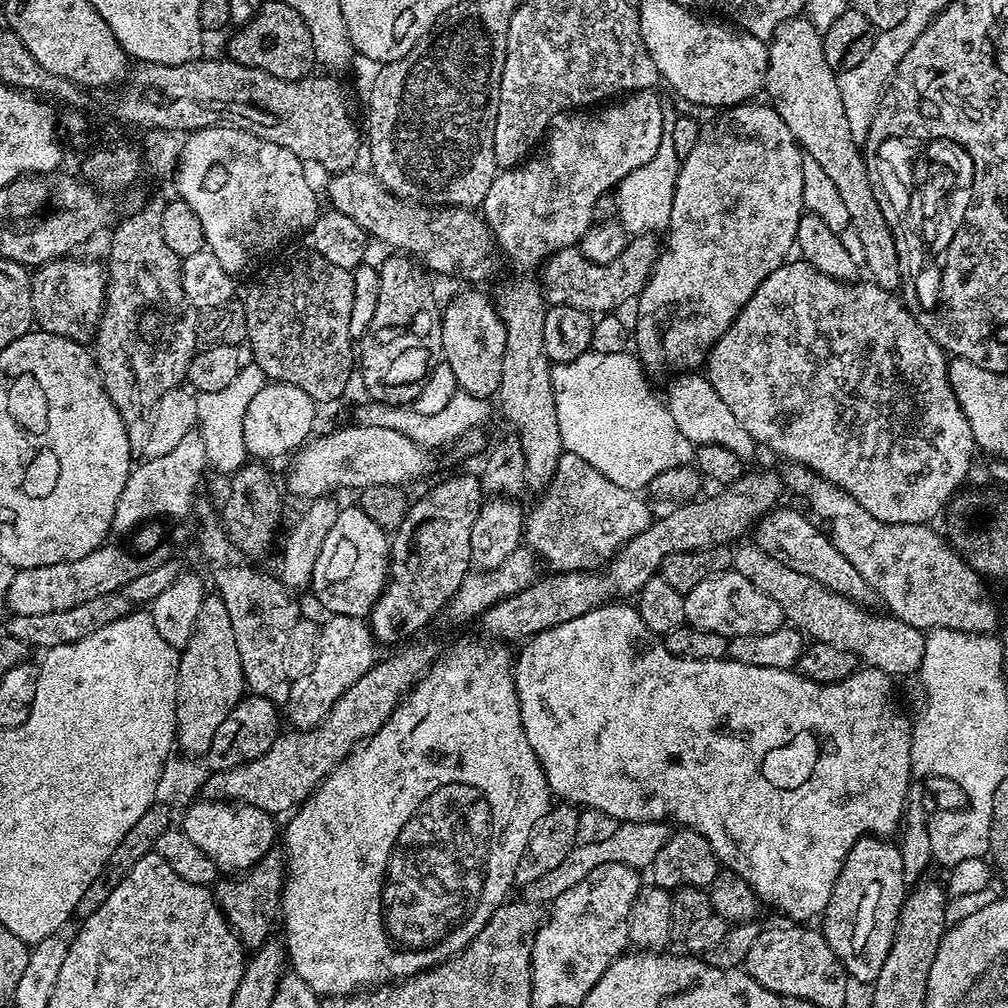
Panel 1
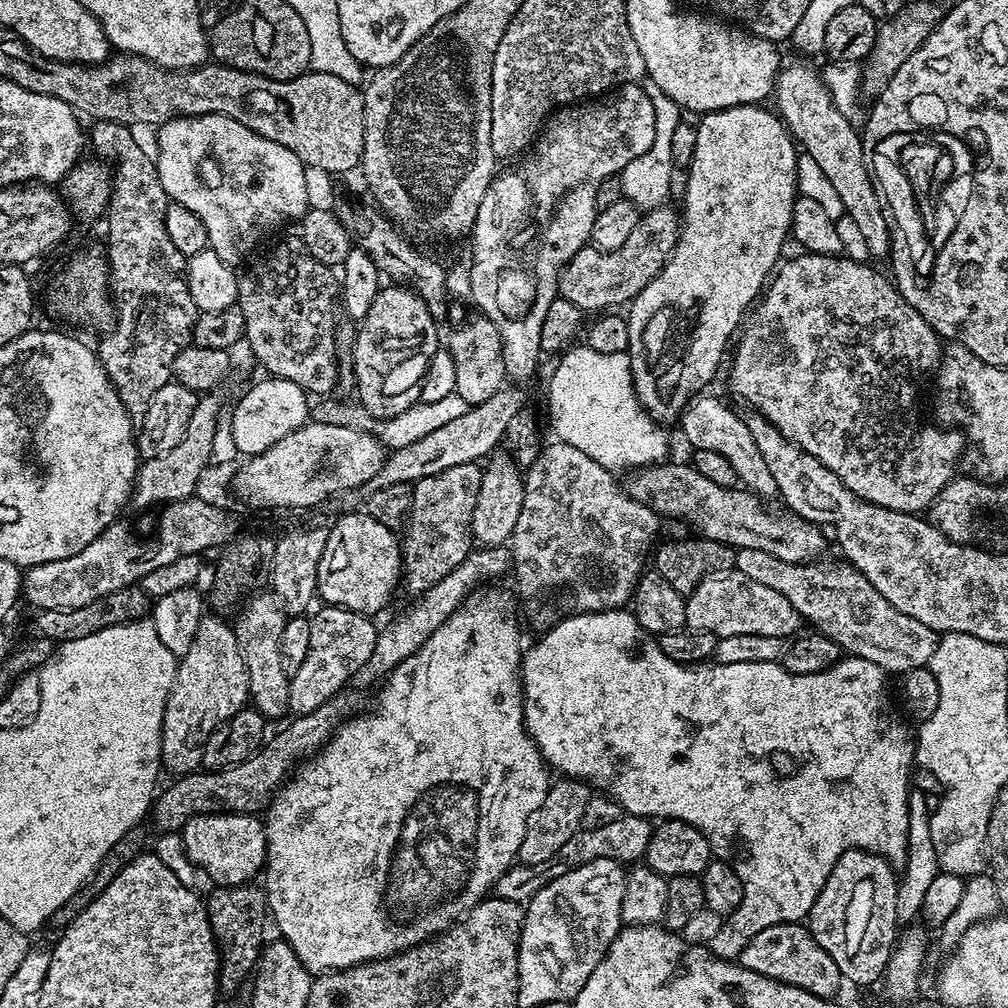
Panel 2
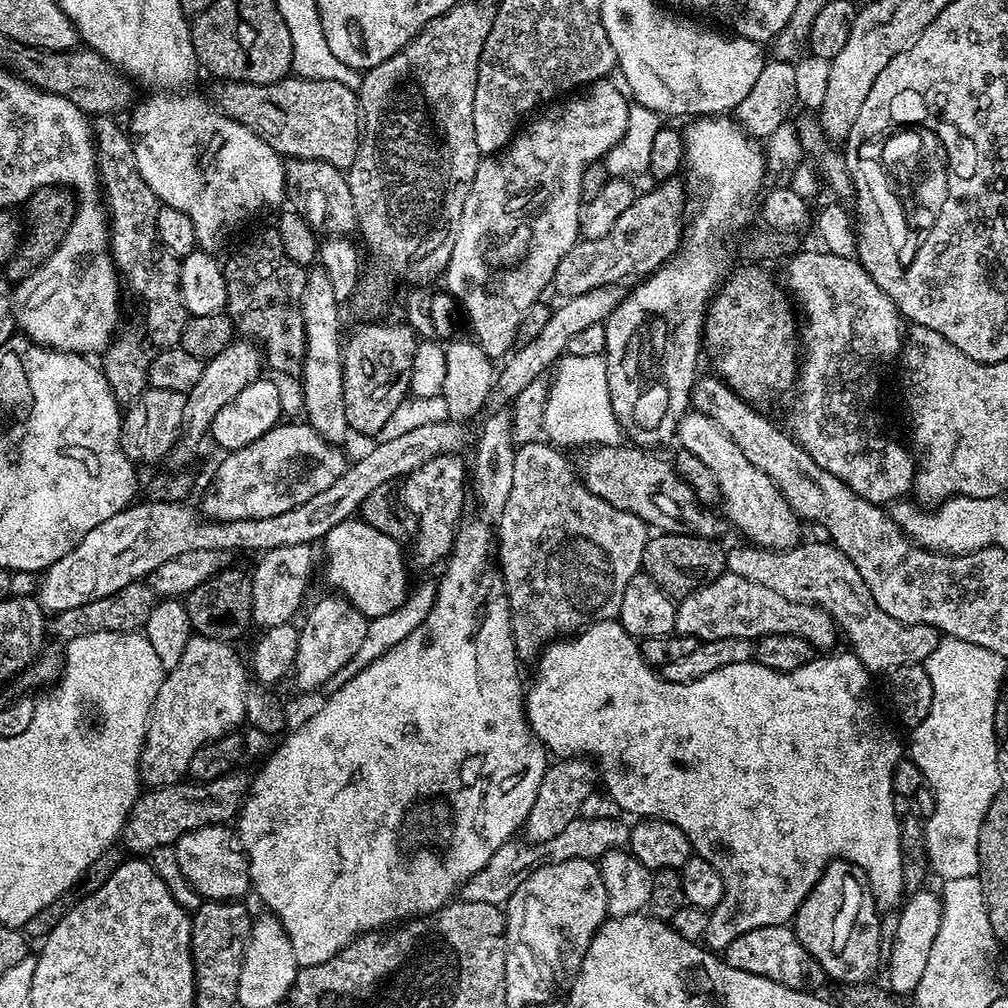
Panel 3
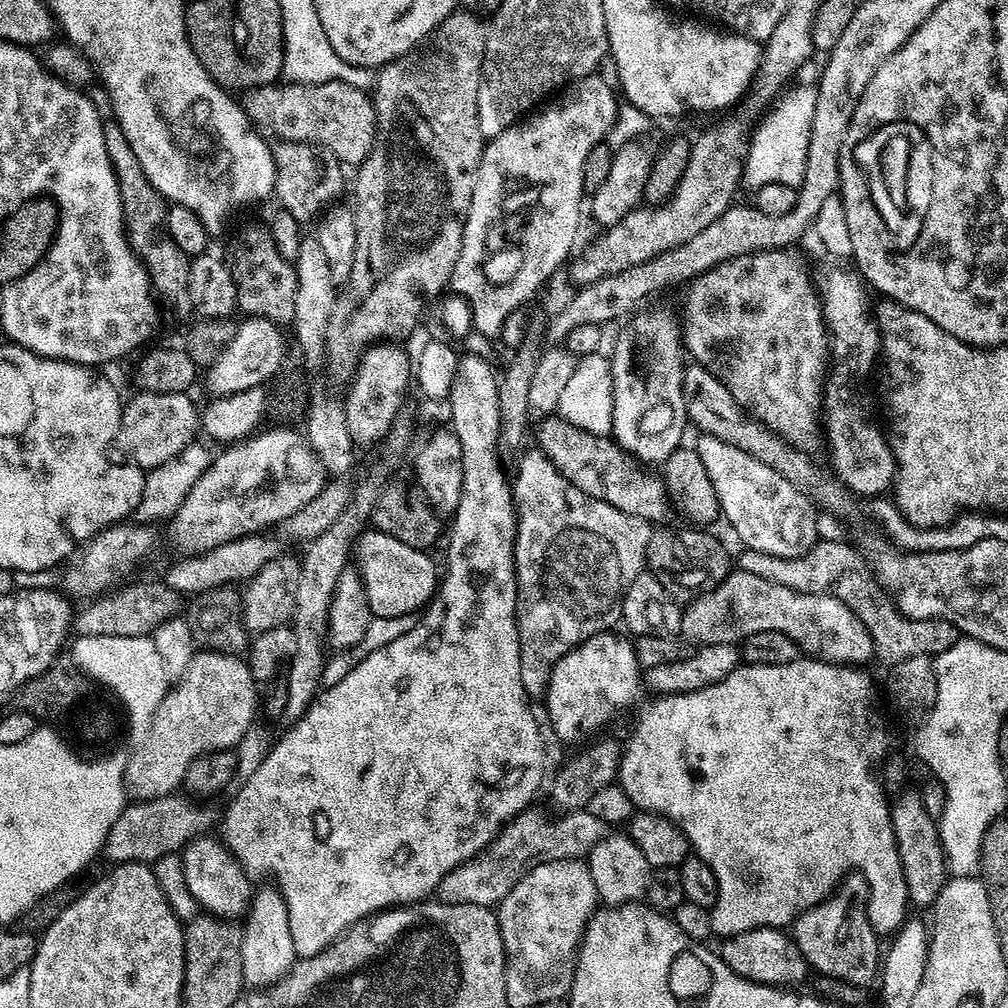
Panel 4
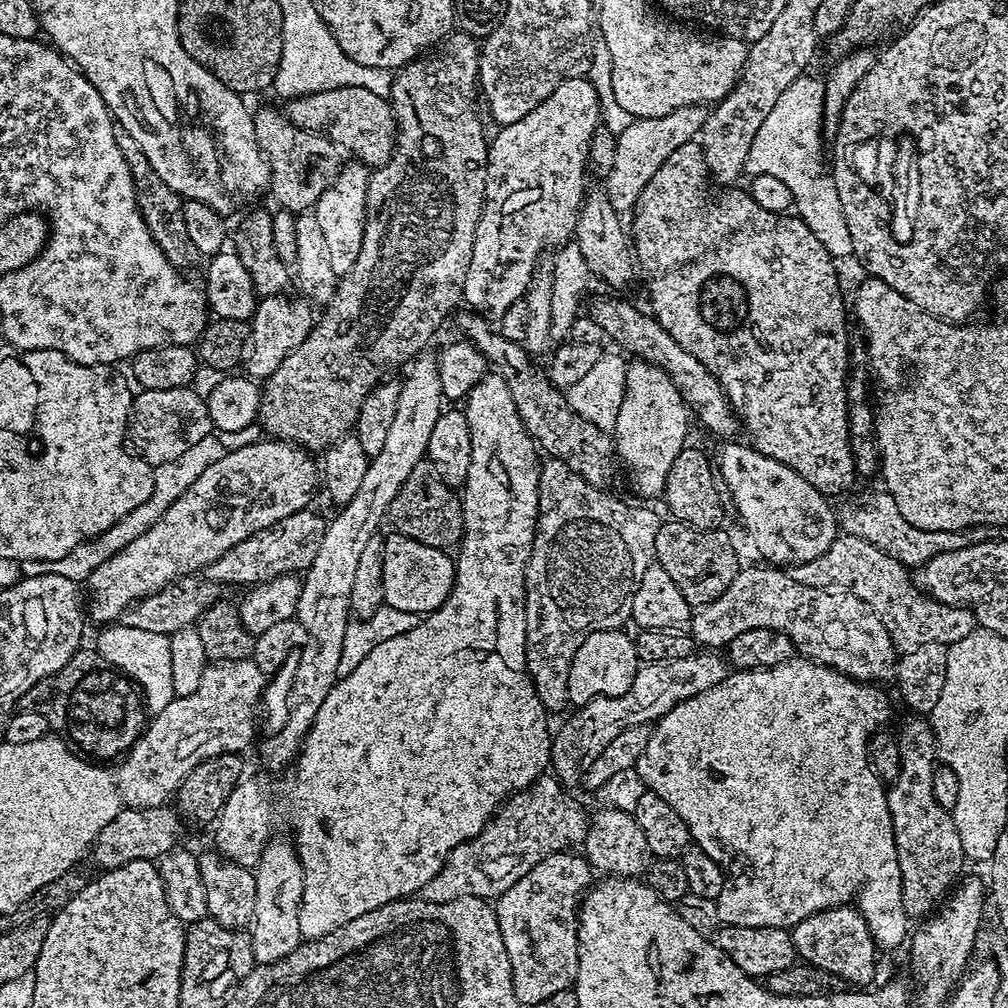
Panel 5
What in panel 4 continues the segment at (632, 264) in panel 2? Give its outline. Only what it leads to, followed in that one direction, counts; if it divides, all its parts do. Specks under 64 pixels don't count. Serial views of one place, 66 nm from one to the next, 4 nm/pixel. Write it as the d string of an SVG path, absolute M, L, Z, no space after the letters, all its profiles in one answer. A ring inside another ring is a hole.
M720 120L717 124L712 124L697 140L692 144L692 153L688 159L686 170L678 182L676 191L668 197L667 201L659 205L657 212L651 212L648 206L637 206L632 211L627 212L624 218L618 223L611 225L589 248L581 247L579 251L571 257L570 279L573 285L583 286L598 282L607 276L618 274L626 270L632 264L644 263L648 259L654 259L656 255L668 251L672 247L682 246L693 238L694 234L706 230L706 226L714 222L719 215L722 215L727 208L734 204L732 195L736 192L736 187L741 187L744 178L744 160L748 157L748 141L750 139L749 129L744 129L744 124L740 120Z

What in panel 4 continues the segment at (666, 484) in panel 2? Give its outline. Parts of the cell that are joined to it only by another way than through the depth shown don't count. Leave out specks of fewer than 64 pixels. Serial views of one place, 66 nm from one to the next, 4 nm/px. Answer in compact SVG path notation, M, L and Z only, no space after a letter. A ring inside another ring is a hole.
M551 414L539 419L536 440L539 451L554 462L554 466L568 481L592 498L598 498L626 514L634 514L649 523L659 523L670 500L661 475L646 469L643 464L629 455L611 437L596 435L576 427L563 417Z

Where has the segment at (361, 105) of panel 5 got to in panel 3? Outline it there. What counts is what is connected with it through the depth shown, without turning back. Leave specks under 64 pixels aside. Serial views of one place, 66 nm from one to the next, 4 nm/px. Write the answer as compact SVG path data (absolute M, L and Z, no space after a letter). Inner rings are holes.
M285 78L270 85L255 85L254 82L225 80L219 87L214 100L220 111L242 122L242 126L254 130L254 134L262 137L281 157L321 160L341 170L352 167L352 158L362 135L362 113L359 95L353 89L342 86L342 82Z

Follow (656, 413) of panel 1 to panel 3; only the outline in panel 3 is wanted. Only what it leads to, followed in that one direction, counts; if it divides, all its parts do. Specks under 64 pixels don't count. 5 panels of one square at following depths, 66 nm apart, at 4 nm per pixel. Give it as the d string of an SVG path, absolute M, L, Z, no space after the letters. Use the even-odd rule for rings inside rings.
M568 354L559 361L555 372L556 378L551 379L548 392L543 435L557 446L619 445L622 440L622 425L612 408L607 359L603 355L576 357Z

